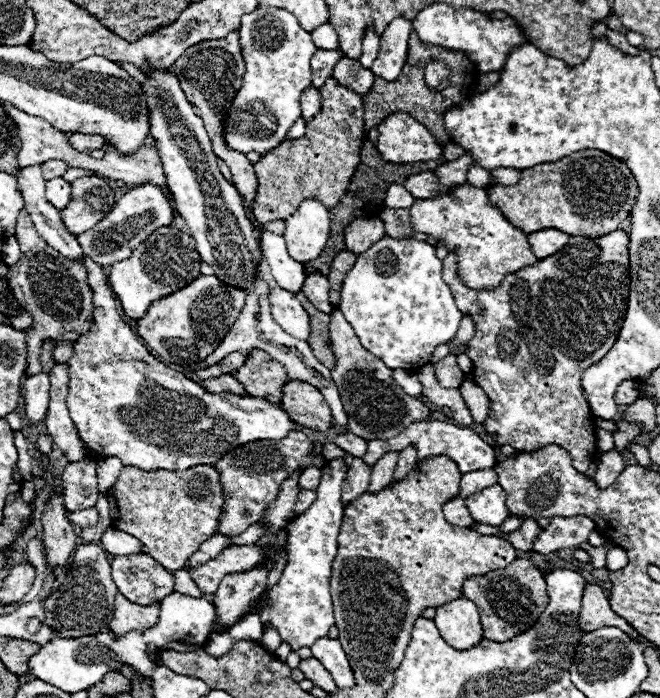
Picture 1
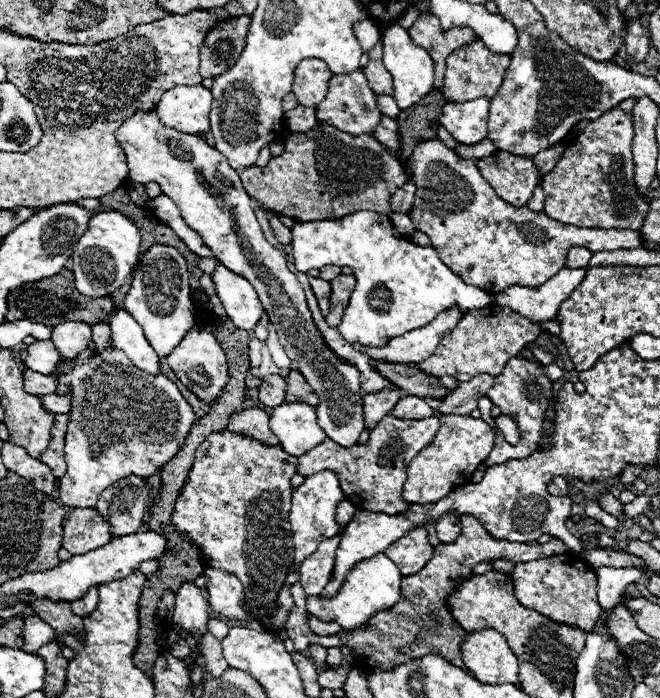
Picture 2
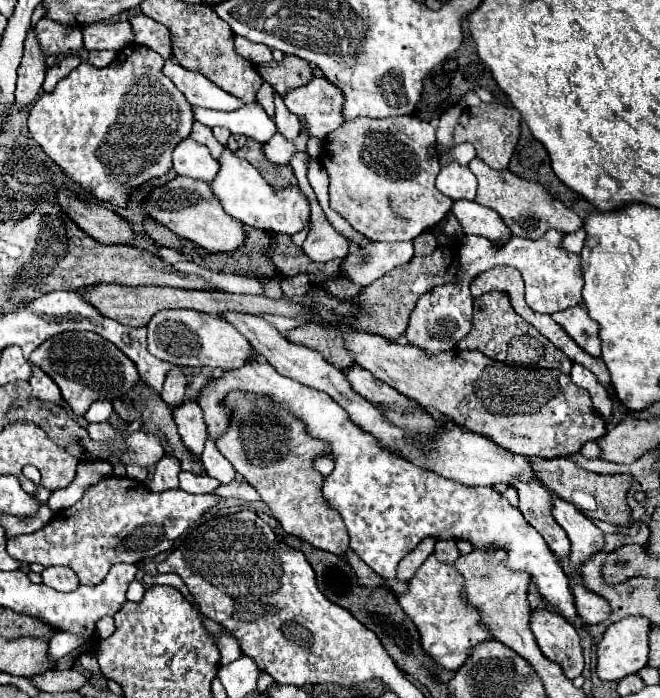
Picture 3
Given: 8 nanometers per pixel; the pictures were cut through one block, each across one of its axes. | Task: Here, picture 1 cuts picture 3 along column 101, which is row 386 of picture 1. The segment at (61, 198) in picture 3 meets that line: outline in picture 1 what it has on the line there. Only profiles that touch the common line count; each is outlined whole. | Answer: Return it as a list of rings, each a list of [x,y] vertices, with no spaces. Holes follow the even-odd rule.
[[[222,374],[218,378],[208,378],[208,380],[204,380],[204,388],[208,392],[212,392],[212,394],[216,394],[216,392],[230,392],[230,394],[246,396],[244,386],[232,374]]]

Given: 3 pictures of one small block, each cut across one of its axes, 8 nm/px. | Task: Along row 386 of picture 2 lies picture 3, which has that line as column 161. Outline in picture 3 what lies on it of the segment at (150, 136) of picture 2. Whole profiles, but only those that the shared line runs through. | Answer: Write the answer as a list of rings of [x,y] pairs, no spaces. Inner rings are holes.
[[[162,310],[160,314],[156,314],[150,322],[148,322],[148,352],[154,354],[156,358],[164,360],[164,362],[172,362],[174,366],[188,366],[188,368],[222,368],[226,370],[234,370],[244,366],[250,360],[256,360],[258,354],[256,350],[250,346],[250,342],[234,328],[230,326],[226,320],[218,318],[218,316],[208,316],[204,312],[196,312],[196,310]]]

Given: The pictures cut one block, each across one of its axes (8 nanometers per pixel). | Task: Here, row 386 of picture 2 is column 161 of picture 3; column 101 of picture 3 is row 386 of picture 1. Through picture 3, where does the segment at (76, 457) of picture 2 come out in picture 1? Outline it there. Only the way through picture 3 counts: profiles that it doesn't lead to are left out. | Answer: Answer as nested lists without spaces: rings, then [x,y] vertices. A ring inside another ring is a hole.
[[[86,254],[84,266],[88,270],[88,284],[94,290],[94,326],[76,340],[74,354],[68,360],[70,382],[66,408],[80,438],[88,444],[88,450],[94,452],[90,456],[118,456],[124,466],[136,466],[142,470],[184,470],[196,464],[214,464],[226,452],[246,442],[280,440],[292,430],[294,422],[288,418],[288,414],[270,402],[252,396],[210,394],[200,384],[156,360],[146,346],[142,346],[130,326],[120,320],[120,302],[108,286],[104,268],[94,264]]]

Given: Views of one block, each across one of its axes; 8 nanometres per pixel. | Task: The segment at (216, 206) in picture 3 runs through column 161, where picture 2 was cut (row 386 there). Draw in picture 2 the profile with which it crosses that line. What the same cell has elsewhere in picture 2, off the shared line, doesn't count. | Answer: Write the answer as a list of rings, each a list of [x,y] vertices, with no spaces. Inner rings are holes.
[[[194,326],[182,338],[182,342],[174,348],[174,352],[170,352],[170,356],[166,356],[166,362],[174,370],[174,374],[178,376],[178,380],[188,390],[192,390],[200,400],[204,400],[204,402],[216,400],[218,394],[220,394],[220,390],[228,382],[228,366],[226,366],[224,350],[218,344],[216,336],[212,332],[208,332],[204,326]]]

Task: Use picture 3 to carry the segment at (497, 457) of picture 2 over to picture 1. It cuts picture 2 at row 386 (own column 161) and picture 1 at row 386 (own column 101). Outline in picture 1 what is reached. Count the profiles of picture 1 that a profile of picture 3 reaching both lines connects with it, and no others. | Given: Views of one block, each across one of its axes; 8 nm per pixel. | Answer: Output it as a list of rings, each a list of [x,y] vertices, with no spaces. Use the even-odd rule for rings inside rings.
[[[614,230],[602,238],[582,238],[582,236],[570,236],[568,244],[562,246],[558,252],[554,252],[552,256],[538,260],[532,266],[520,268],[518,272],[506,276],[502,280],[502,284],[498,288],[486,288],[486,290],[472,290],[468,288],[458,276],[456,276],[456,254],[450,252],[444,258],[444,268],[442,268],[442,276],[446,280],[446,284],[450,284],[450,290],[454,292],[454,300],[458,304],[458,310],[464,312],[466,316],[472,318],[474,322],[474,338],[468,342],[466,350],[468,350],[468,358],[472,360],[472,378],[478,386],[484,388],[484,392],[488,394],[490,402],[492,402],[492,410],[490,410],[490,418],[486,420],[484,428],[496,436],[496,440],[500,442],[500,446],[512,446],[518,452],[532,452],[544,444],[558,444],[562,448],[566,448],[572,456],[574,468],[578,472],[586,472],[592,464],[592,460],[596,458],[596,424],[594,424],[594,416],[590,412],[590,406],[586,404],[586,396],[582,390],[582,370],[590,368],[594,362],[598,362],[602,356],[606,356],[606,352],[610,352],[610,348],[614,346],[618,332],[622,328],[624,322],[624,314],[626,314],[626,304],[628,304],[628,286],[630,286],[630,272],[628,272],[628,234],[622,230]]]

